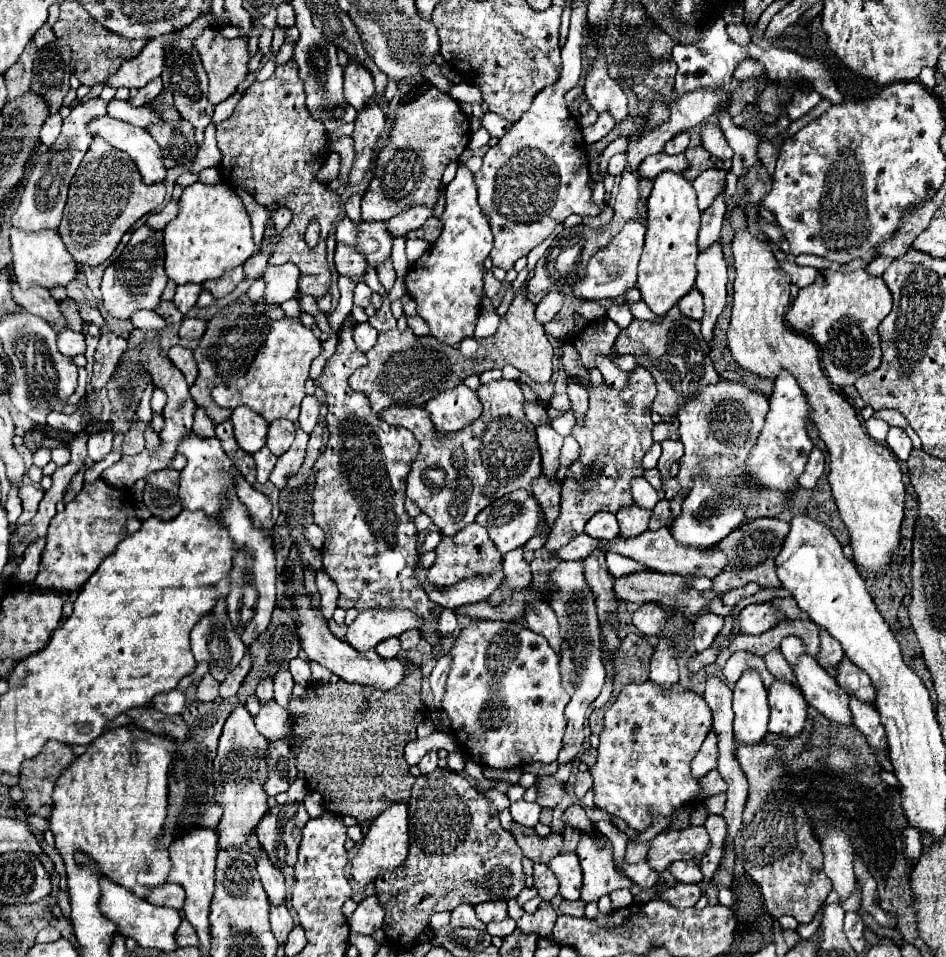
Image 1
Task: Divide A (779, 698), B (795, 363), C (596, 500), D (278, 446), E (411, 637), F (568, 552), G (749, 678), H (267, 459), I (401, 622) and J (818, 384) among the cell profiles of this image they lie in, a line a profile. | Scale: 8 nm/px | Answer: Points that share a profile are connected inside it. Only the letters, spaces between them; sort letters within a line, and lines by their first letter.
A
B J
C
D
E
F
G
H
I

